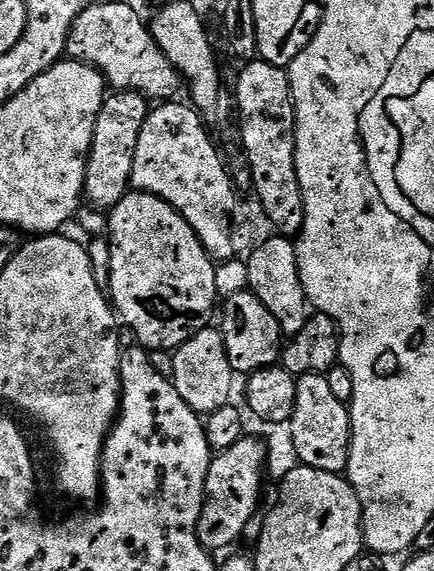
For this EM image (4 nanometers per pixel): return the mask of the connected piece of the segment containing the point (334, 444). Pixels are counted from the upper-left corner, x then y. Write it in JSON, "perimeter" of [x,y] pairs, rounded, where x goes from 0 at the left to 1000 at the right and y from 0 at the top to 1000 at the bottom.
{"perimeter":[[[751,655],[691,657],[682,674],[682,713],[666,739],[680,797],[700,818],[779,832],[797,827],[809,800],[809,723],[802,708],[776,702]]]}

